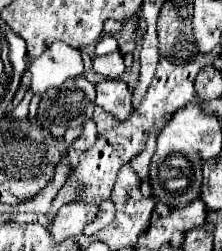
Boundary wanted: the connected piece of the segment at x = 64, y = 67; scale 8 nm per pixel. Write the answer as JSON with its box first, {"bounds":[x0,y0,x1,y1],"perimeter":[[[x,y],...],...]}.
{"bounds":[30,42,84,94],"perimeter":[[[54,42],[38,58],[30,62],[30,74],[32,74],[30,86],[34,92],[44,94],[52,86],[62,86],[66,78],[80,76],[82,70],[84,62],[80,50],[64,42]]]}

